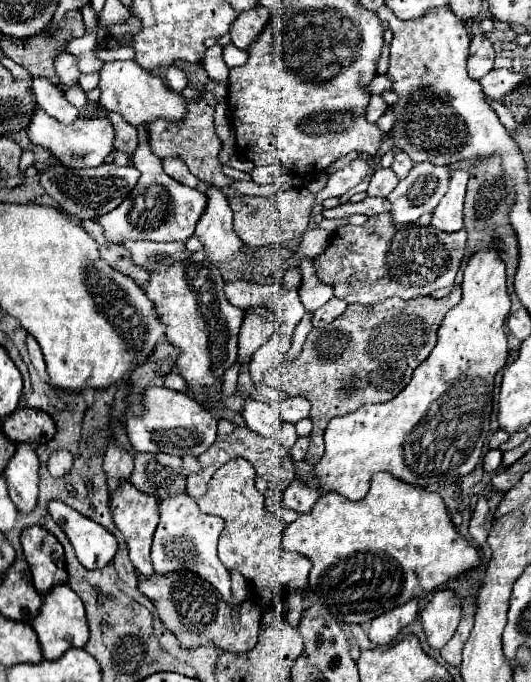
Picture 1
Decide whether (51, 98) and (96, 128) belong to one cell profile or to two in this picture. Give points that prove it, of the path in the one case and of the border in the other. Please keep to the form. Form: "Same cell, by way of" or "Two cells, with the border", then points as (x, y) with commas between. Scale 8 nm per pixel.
Two cells, with the border (36, 104), (41, 105), (49, 115), (56, 117), (57, 121), (61, 121), (61, 123), (70, 123), (80, 117)

